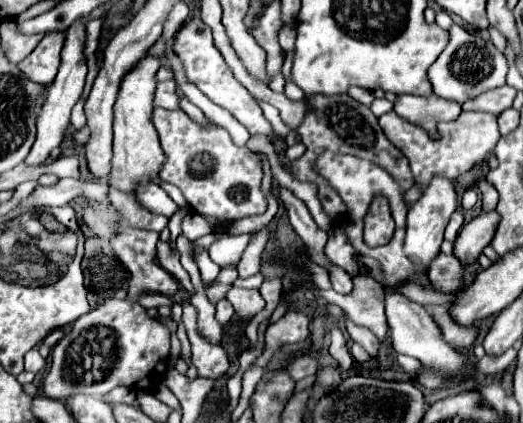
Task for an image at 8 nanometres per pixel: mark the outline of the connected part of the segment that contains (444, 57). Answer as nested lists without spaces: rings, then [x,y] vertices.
[[[453,25],[449,29],[451,41],[439,55],[439,59],[429,69],[429,81],[433,83],[433,93],[441,99],[465,103],[469,99],[475,99],[477,95],[505,85],[507,75],[507,61],[505,57],[493,47],[491,41],[485,41],[481,37],[475,37],[467,33],[463,27]]]

